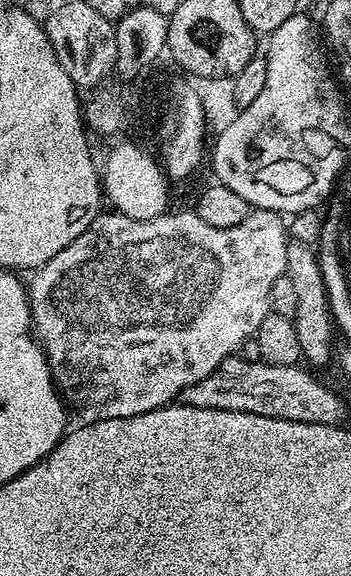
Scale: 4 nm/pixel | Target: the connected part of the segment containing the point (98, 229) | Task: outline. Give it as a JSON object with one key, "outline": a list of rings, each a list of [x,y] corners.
{"outline":[[[254,209],[246,217],[246,221],[242,221],[242,225],[234,225],[234,229],[214,229],[214,225],[206,225],[206,221],[202,221],[202,217],[191,210],[180,211],[177,215],[165,213],[153,219],[131,219],[119,213],[111,214],[97,215],[84,232],[74,237],[74,241],[70,241],[66,249],[62,249],[62,253],[50,257],[50,261],[35,268],[31,276],[32,284],[29,282],[26,287],[28,308],[32,311],[32,330],[36,342],[48,359],[52,382],[74,415],[76,410],[76,415],[80,418],[77,420],[81,424],[134,417],[150,413],[159,407],[167,407],[179,400],[182,389],[190,389],[190,385],[202,381],[202,377],[210,377],[214,369],[237,354],[244,341],[255,336],[263,319],[270,312],[274,281],[278,281],[278,277],[286,273],[286,249],[290,236],[285,220],[280,220],[283,219],[281,212]]]}

